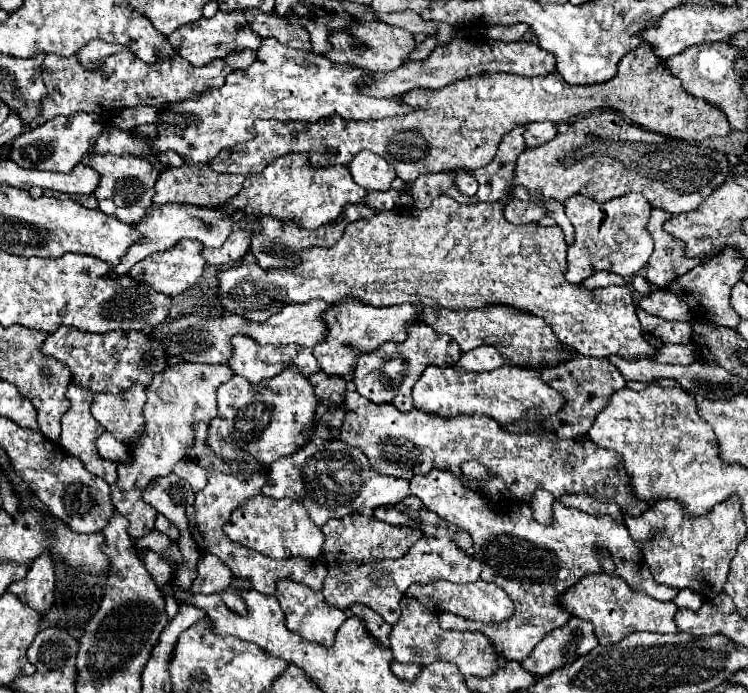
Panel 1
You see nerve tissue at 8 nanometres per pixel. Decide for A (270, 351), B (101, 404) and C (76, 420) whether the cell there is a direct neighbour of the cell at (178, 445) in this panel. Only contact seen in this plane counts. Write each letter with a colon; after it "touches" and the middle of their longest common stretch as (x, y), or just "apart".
A: touches (231, 368)
B: touches (142, 414)
C: touches (117, 475)

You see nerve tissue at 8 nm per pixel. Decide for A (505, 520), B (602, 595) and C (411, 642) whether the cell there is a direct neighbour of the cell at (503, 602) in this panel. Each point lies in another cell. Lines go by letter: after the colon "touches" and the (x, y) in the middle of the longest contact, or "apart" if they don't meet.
A: touches (504, 590)
B: apart
C: touches (421, 603)

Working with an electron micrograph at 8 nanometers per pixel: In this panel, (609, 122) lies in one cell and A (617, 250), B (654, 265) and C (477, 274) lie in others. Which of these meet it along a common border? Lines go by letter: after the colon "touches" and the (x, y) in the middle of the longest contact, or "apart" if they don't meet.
A: touches (612, 199)
B: touches (663, 210)
C: touches (511, 222)

